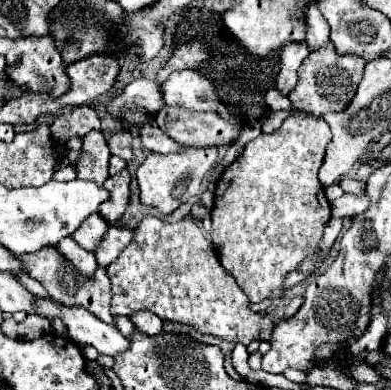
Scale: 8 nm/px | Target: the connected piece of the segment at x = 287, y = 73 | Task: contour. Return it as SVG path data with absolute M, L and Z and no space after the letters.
M290 42L280 50L280 92L288 94L296 84L298 68L302 60L310 54L306 42Z

